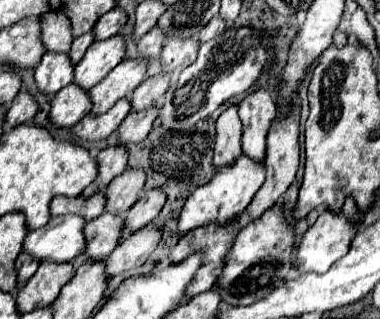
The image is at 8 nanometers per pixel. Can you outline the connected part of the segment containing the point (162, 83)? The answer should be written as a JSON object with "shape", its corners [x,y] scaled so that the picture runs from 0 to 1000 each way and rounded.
{"shape":[[[408,235],[382,248],[345,298],[339,323],[345,323],[345,354],[376,348],[376,342],[397,342],[397,335],[418,335],[429,323],[429,298],[445,273],[445,235]]]}

